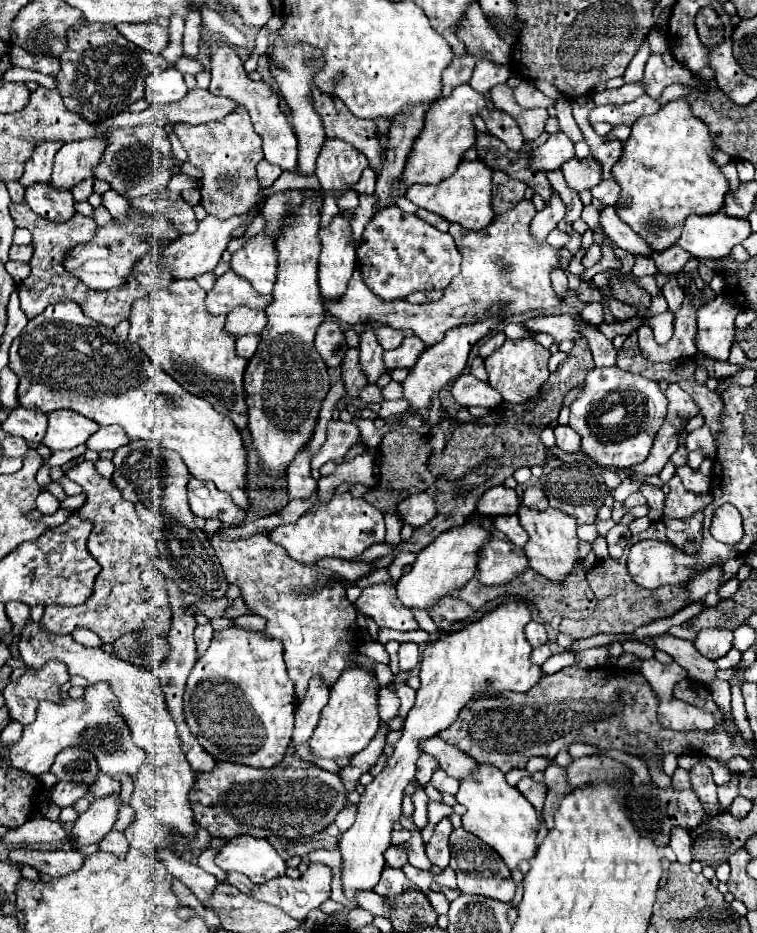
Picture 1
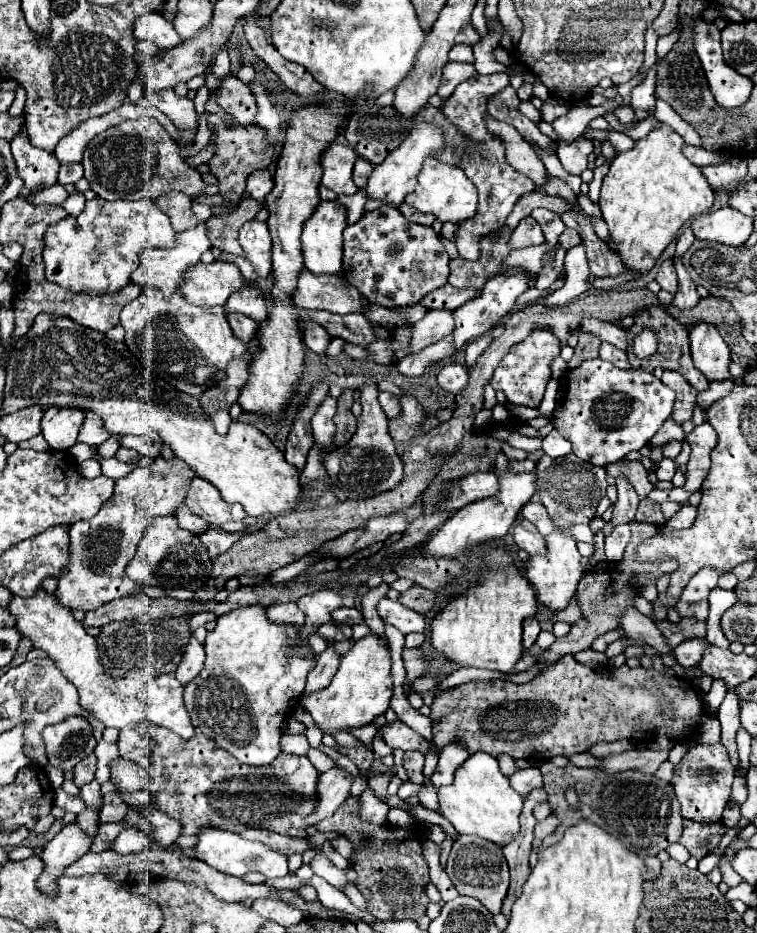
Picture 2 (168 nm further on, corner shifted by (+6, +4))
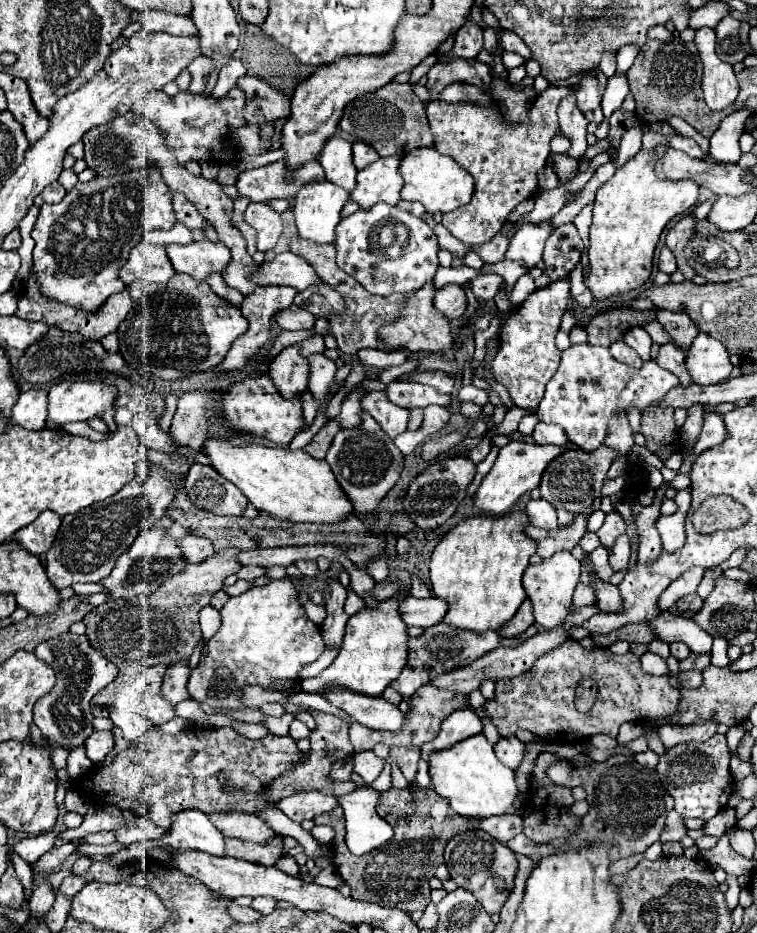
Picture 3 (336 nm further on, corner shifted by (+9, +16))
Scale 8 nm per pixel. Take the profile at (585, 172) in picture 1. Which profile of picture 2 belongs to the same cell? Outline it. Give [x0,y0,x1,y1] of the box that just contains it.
[558,136,592,174]

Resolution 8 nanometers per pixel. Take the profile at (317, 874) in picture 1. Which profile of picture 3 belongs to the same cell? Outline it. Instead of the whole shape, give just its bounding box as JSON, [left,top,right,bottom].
[251,896,277,914]

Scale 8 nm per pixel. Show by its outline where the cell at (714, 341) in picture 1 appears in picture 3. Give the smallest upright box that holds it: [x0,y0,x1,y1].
[685,332,733,386]

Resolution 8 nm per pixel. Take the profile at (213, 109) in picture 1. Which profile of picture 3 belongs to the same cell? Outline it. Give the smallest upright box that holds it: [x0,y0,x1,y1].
[235,76,289,124]

